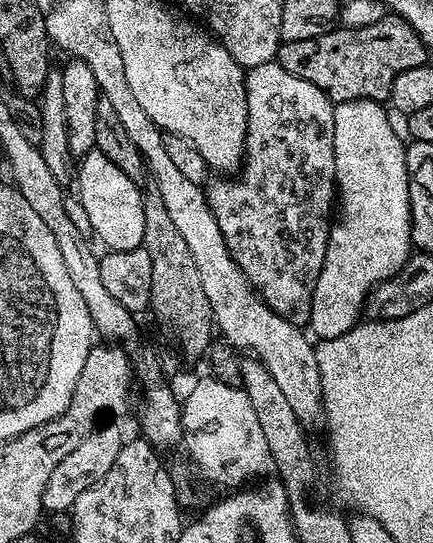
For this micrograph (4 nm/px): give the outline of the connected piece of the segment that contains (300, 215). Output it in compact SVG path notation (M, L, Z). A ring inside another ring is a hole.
M276 60L248 69L245 74L245 89L247 90L247 114L249 115L247 138L245 139L245 159L236 178L217 178L217 181L214 179L208 185L209 205L215 214L215 222L219 222L219 230L223 230L223 240L231 258L235 258L239 270L243 270L243 274L249 279L253 289L260 294L261 301L271 310L275 310L275 314L287 318L292 324L305 326L308 325L311 314L313 287L315 282L319 282L319 270L323 270L323 258L327 254L329 245L331 217L335 212L335 197L337 196L335 150L333 149L333 135L335 134L333 109L335 105L327 94L323 94L323 90L319 90L319 86L315 86L303 78L295 78L295 74L287 74L287 70L283 70L283 66Z

